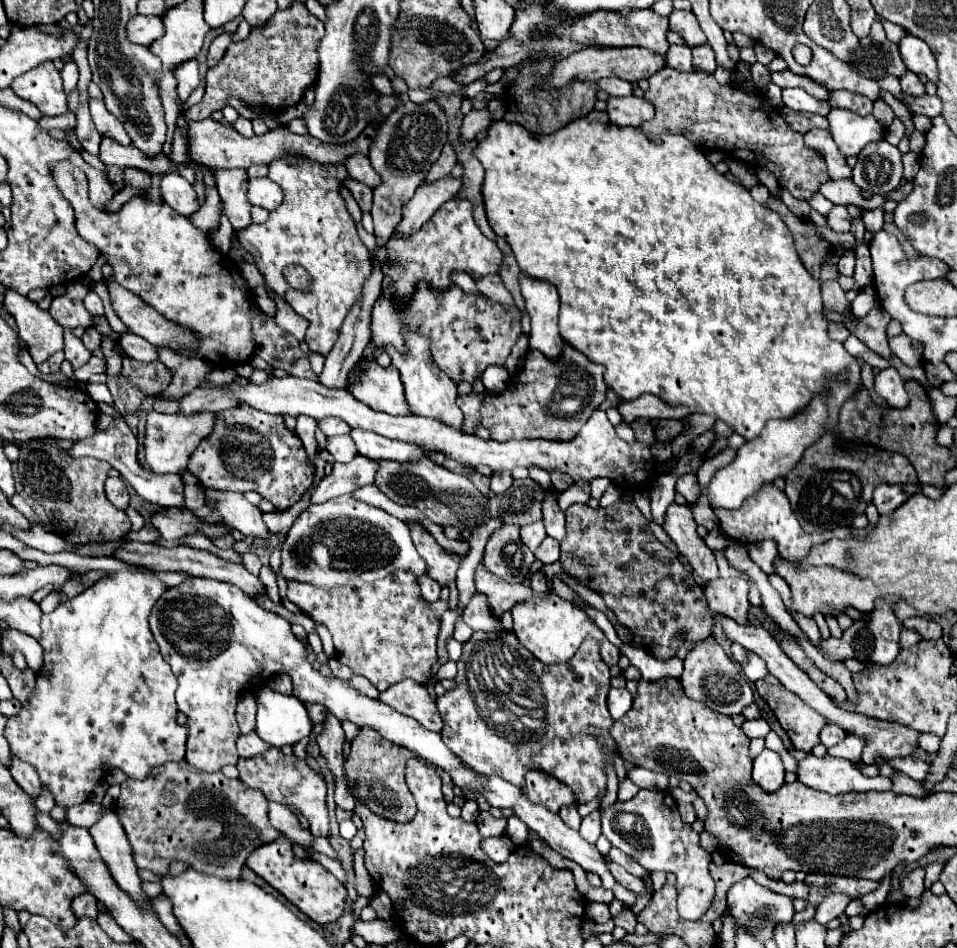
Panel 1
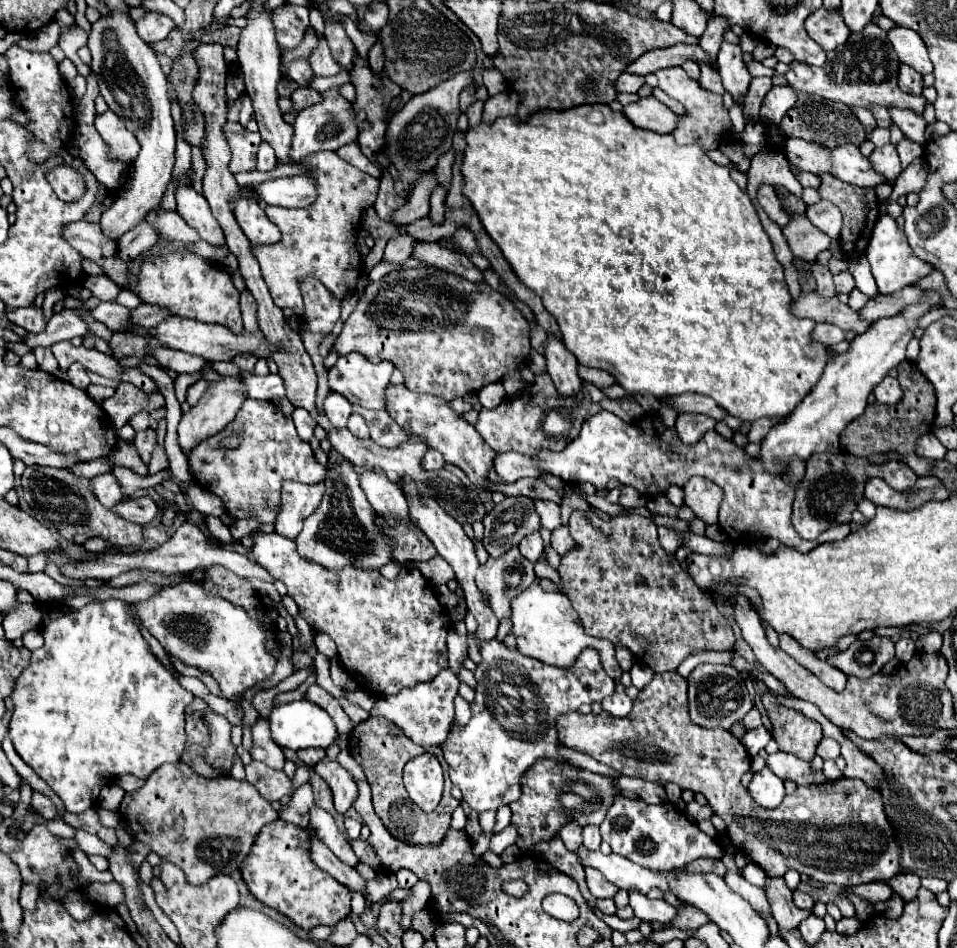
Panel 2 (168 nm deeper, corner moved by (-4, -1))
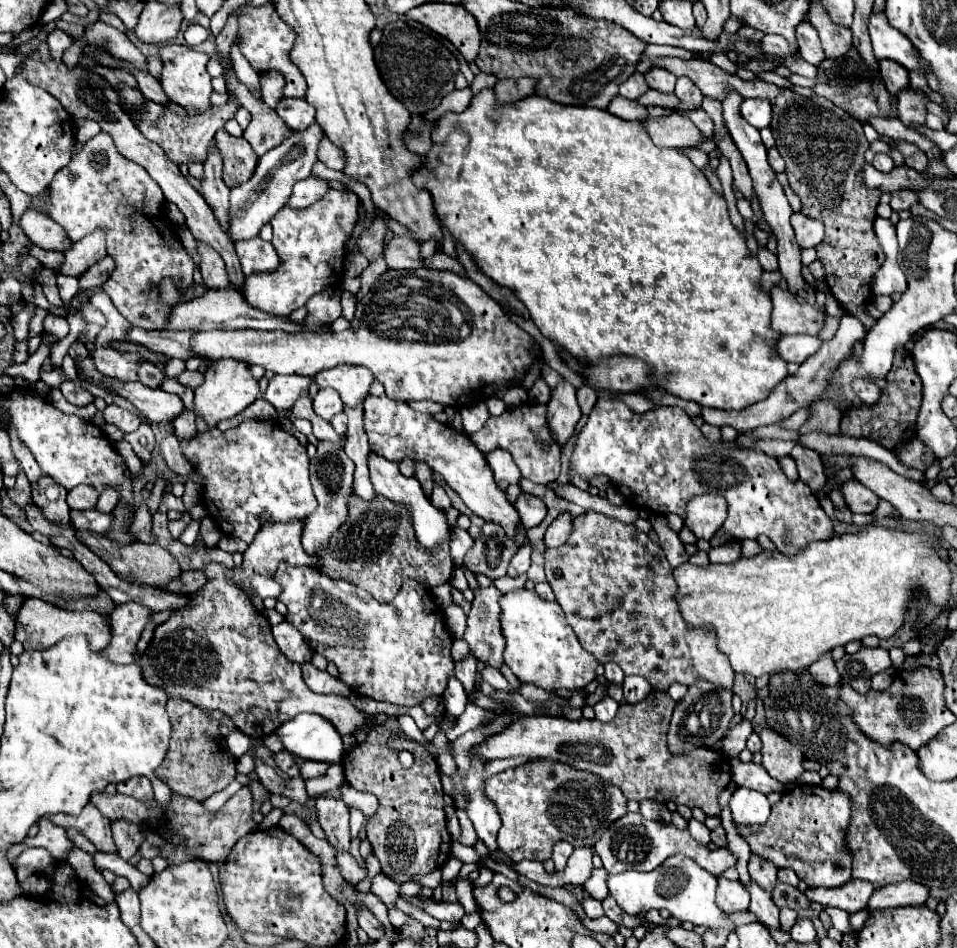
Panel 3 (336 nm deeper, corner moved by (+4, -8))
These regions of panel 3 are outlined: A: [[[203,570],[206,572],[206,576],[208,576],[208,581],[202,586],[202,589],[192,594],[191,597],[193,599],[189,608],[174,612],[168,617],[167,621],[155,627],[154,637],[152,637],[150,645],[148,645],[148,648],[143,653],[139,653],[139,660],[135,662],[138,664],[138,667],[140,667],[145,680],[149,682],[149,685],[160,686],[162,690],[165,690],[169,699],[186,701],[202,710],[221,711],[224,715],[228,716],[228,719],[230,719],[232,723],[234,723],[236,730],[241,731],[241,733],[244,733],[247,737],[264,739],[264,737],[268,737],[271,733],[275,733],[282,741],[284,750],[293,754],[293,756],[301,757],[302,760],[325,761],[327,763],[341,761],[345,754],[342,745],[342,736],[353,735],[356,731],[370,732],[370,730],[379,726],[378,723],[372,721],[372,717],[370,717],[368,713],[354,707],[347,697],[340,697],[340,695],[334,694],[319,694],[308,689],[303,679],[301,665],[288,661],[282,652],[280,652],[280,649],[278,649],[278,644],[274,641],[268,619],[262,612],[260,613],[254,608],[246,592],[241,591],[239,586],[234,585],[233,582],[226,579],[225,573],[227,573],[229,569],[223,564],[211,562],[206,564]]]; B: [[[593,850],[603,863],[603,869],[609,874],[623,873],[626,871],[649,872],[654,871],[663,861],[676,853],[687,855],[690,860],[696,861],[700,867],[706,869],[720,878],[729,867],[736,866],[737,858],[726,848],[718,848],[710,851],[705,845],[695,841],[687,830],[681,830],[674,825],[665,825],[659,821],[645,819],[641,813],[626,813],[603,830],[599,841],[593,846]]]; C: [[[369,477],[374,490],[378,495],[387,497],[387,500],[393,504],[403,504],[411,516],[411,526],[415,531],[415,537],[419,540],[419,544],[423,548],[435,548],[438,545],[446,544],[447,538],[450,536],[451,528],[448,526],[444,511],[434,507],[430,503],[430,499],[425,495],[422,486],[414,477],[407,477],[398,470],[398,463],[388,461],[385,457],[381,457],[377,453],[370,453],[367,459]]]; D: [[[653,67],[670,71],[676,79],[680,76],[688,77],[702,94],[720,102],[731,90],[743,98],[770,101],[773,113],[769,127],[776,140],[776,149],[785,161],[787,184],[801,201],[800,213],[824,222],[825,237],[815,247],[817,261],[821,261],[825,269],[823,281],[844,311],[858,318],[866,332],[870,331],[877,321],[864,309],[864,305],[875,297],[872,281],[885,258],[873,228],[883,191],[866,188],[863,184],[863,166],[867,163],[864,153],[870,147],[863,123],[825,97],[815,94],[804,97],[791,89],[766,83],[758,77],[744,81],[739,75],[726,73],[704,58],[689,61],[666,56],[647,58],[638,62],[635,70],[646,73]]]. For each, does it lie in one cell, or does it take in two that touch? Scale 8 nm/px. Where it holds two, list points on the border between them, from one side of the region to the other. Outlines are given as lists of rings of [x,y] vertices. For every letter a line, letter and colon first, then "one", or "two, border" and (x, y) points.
A: two, border (275, 732), (282, 722), (296, 714), (313, 712), (329, 720), (341, 736)
B: one
C: one
D: one

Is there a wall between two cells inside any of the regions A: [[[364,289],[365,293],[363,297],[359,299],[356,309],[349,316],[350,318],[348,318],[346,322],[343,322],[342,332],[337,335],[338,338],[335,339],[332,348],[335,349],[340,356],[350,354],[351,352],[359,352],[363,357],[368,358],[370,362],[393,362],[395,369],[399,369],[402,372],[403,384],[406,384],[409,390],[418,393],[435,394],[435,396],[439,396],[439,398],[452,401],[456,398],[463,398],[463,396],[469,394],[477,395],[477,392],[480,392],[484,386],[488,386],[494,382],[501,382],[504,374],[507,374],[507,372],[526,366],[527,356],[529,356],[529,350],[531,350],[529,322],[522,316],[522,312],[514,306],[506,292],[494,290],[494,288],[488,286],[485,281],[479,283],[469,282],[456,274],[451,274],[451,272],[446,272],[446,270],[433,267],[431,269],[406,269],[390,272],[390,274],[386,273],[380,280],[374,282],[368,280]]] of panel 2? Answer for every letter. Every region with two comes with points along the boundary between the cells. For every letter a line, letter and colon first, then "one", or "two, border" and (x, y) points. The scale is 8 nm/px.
A: one

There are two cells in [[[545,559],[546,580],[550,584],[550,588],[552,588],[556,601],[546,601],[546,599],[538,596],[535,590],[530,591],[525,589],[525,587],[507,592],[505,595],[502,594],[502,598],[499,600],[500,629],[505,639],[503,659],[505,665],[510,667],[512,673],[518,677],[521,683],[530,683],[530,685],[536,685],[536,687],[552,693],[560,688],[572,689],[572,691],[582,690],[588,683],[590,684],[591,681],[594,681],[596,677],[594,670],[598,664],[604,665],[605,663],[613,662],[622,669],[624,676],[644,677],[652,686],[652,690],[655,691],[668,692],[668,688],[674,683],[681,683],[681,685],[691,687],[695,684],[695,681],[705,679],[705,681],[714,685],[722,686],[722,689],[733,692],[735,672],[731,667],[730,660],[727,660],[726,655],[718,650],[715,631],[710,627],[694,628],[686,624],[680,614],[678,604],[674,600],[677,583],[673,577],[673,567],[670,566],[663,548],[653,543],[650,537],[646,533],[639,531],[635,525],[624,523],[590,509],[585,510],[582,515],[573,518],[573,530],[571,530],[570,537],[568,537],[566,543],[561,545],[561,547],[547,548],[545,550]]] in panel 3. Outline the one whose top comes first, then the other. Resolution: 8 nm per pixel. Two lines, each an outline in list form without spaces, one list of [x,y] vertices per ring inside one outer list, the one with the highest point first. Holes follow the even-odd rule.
[[[590,509],[585,510],[582,515],[573,518],[573,530],[571,530],[570,537],[568,537],[566,543],[561,545],[561,547],[547,548],[545,550],[545,559],[546,580],[547,583],[550,584],[550,588],[552,588],[556,602],[558,602],[564,610],[566,621],[570,624],[570,627],[572,627],[574,633],[576,633],[580,645],[582,645],[587,652],[592,653],[592,656],[596,657],[599,664],[604,665],[608,662],[618,664],[624,676],[644,677],[652,686],[652,690],[655,691],[668,692],[668,688],[674,685],[674,683],[681,683],[681,685],[691,687],[695,684],[695,681],[705,679],[705,681],[713,683],[714,685],[722,686],[722,689],[733,692],[735,672],[731,667],[730,660],[727,660],[726,655],[718,650],[715,631],[710,627],[694,628],[686,624],[680,614],[678,604],[674,600],[677,583],[673,577],[673,567],[670,566],[663,548],[653,543],[650,537],[648,537],[646,533],[639,531],[635,525],[624,523],[618,519],[613,519],[613,517],[608,517],[605,514]]]
[[[522,587],[502,594],[500,629],[505,639],[503,659],[521,681],[554,693],[560,688],[582,690],[596,677],[596,657],[580,645],[558,602],[546,601],[534,590]]]

